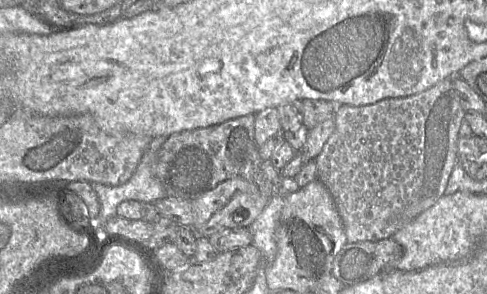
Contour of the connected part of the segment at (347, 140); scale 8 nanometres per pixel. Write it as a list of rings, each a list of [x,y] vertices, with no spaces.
[[[445,79],[430,89],[418,94],[401,98],[388,98],[365,106],[337,105],[335,111],[335,131],[327,140],[320,155],[316,158],[317,179],[321,181],[332,195],[343,222],[348,243],[360,241],[378,241],[392,237],[398,230],[411,223],[421,213],[431,208],[443,195],[450,175],[459,163],[459,130],[466,111],[463,109],[453,79]]]

